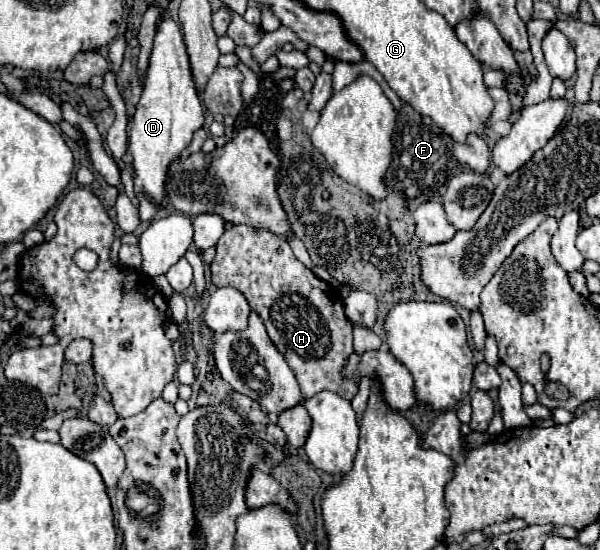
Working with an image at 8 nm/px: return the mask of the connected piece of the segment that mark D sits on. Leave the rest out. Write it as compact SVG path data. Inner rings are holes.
M161 18L157 22L155 44L149 58L143 94L137 104L137 112L131 120L129 130L129 148L133 152L133 166L135 166L133 180L135 180L135 192L141 202L139 216L143 222L153 220L157 212L155 202L167 200L165 196L167 166L187 148L187 144L193 138L193 132L201 126L203 126L203 110L195 82L191 78L191 66L181 28L175 26L175 20ZM149 198L153 198L155 202L151 202Z

